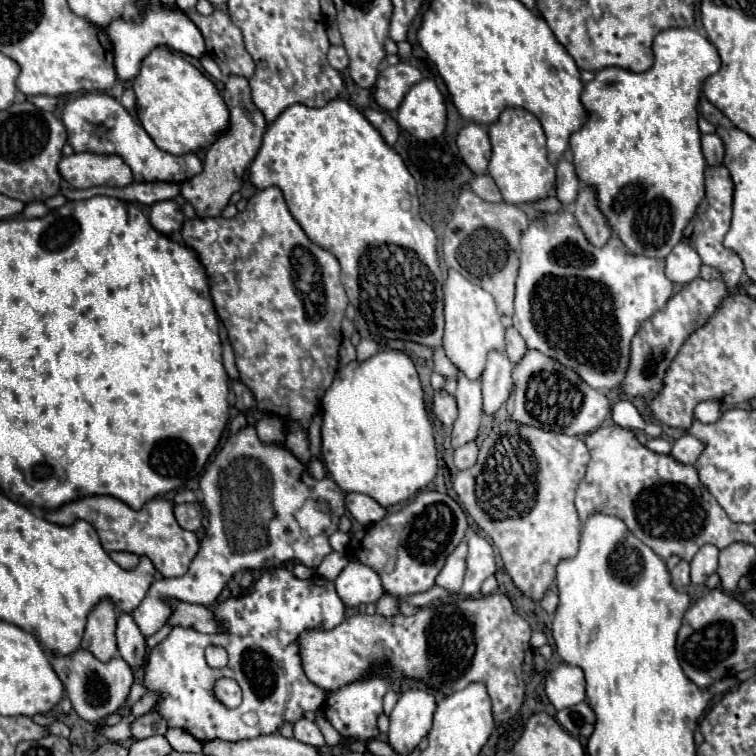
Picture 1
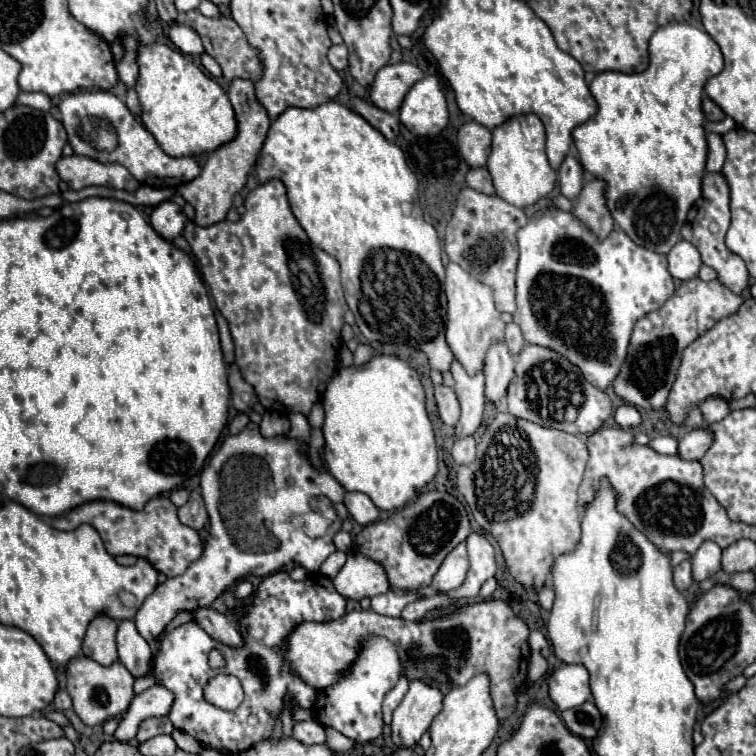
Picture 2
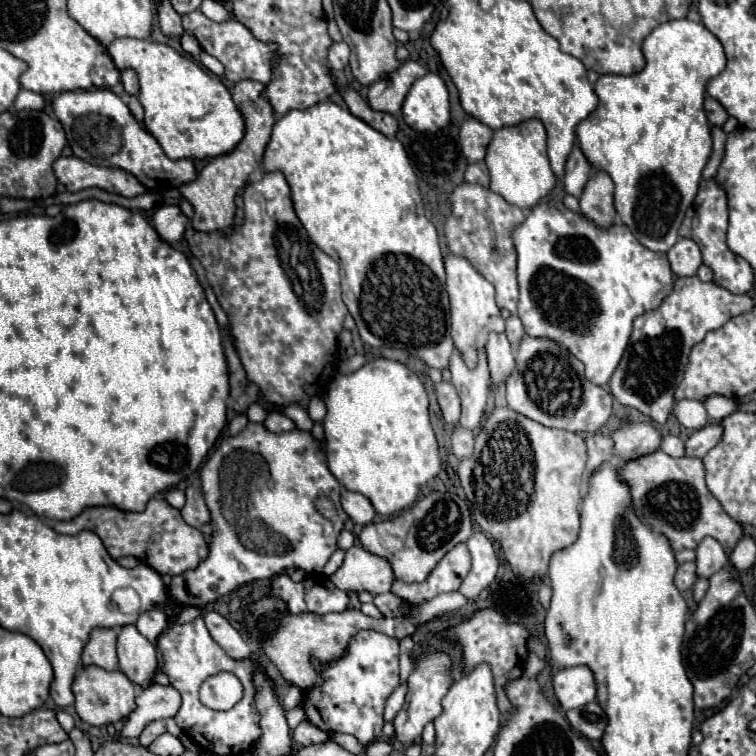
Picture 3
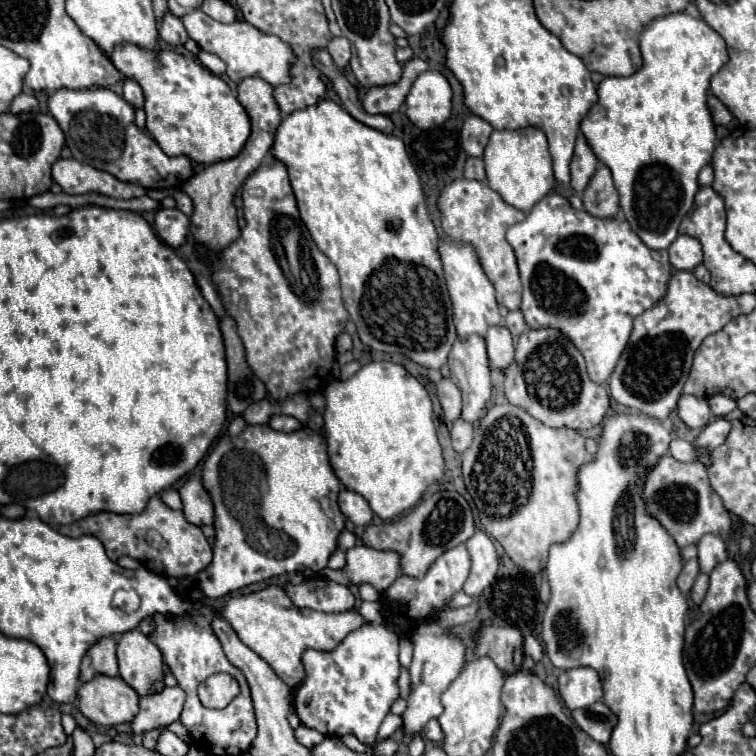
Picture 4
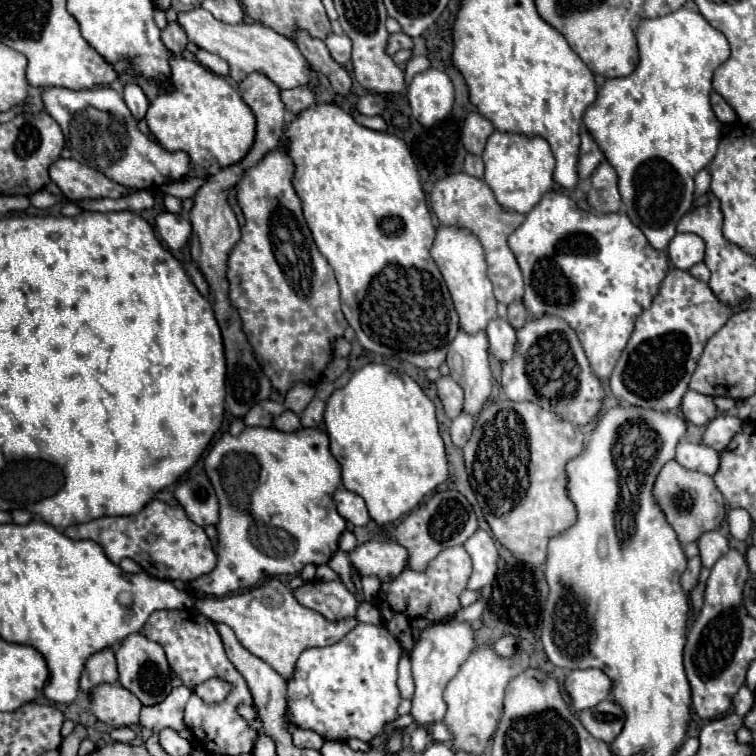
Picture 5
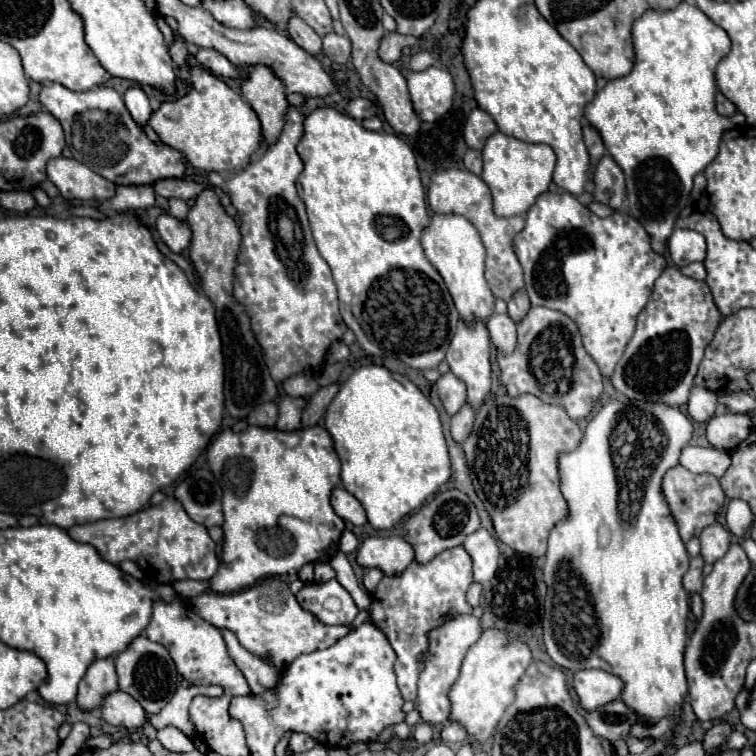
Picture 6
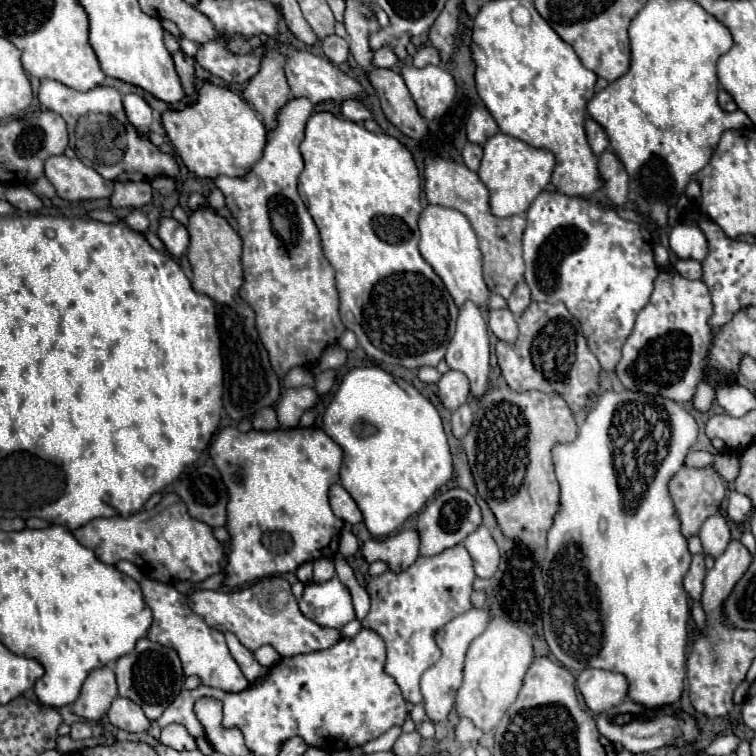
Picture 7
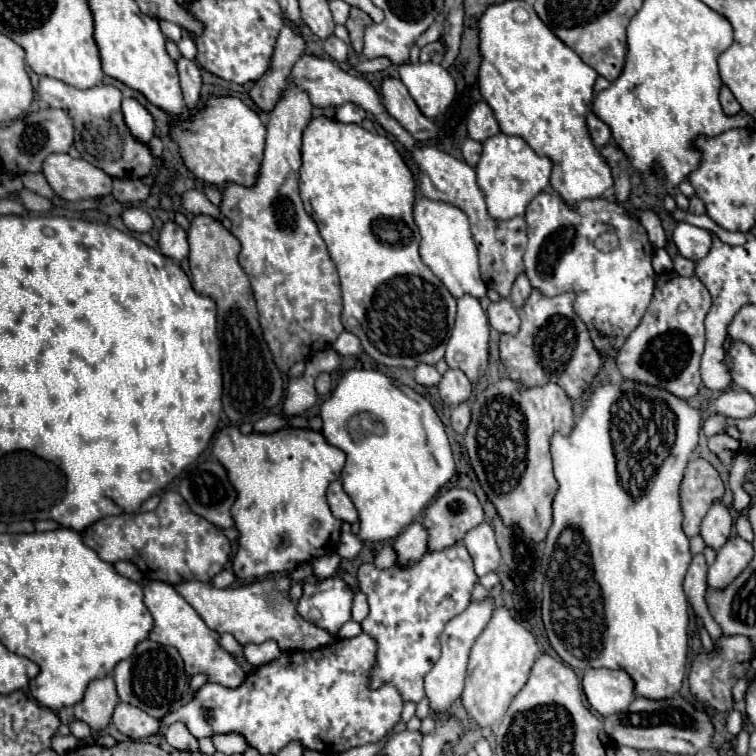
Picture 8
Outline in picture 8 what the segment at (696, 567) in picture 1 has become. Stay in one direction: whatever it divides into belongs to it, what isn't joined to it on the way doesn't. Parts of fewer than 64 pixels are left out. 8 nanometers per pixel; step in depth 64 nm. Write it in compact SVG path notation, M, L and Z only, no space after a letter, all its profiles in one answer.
M716 502L702 520L700 536L704 538L706 546L710 546L718 552L726 544L726 540L730 536L730 530L732 530L730 510L722 502Z

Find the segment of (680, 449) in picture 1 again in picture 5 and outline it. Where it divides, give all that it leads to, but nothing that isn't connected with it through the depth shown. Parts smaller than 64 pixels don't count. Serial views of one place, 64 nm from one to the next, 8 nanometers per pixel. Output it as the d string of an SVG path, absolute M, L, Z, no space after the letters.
M720 414L714 420L710 420L710 424L706 426L706 432L702 436L702 444L720 452L722 448L726 448L726 444L732 440L732 436L740 428L742 428L742 420L738 416Z

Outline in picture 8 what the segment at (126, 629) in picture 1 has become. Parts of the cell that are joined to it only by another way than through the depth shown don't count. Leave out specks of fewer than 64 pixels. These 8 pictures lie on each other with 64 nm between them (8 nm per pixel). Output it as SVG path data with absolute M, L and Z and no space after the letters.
M148 638L136 646L130 658L122 660L114 668L112 676L122 702L138 706L156 718L162 718L166 712L174 710L182 702L184 694L188 692L188 678L184 674L184 664L178 650L152 642Z

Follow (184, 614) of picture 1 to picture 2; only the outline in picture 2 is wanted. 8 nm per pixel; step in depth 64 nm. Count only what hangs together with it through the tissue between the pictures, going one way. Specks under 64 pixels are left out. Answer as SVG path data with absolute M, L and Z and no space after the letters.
M196 608L192 614L194 614L194 620L200 624L200 628L204 628L204 632L208 632L214 640L224 642L228 646L242 644L242 636L240 636L238 628L224 614L216 612L212 608Z

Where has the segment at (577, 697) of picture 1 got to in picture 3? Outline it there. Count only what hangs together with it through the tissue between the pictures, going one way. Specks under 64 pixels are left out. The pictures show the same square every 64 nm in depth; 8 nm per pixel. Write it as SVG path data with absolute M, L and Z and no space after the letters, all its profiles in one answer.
M572 666L558 670L552 686L562 710L580 708L596 698L594 678L588 666Z

